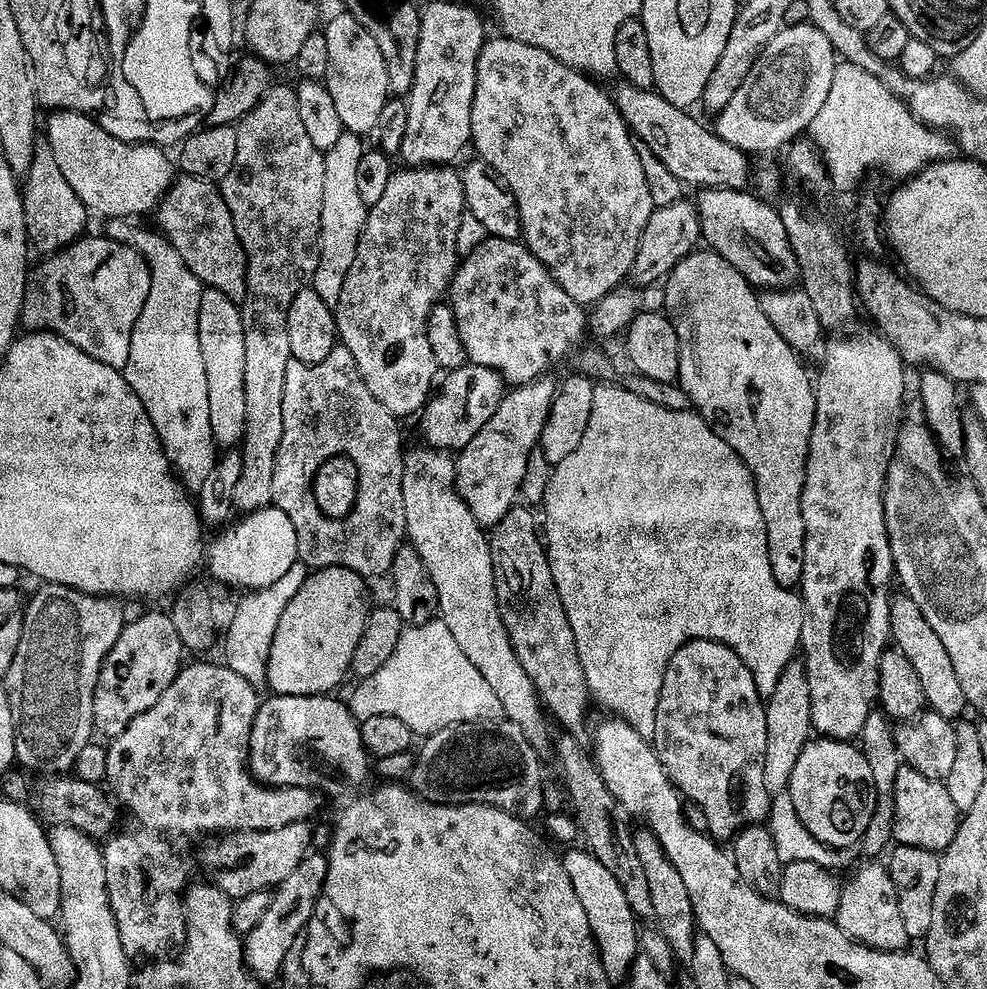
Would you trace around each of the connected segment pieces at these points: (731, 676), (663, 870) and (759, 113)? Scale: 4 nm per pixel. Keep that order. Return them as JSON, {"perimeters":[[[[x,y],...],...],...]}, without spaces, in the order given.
{"perimeters":[[[[695,640],[678,650],[666,670],[666,678],[662,682],[662,698],[658,698],[658,722],[656,723],[656,735],[654,737],[654,747],[666,774],[670,777],[673,785],[678,789],[681,797],[693,800],[700,807],[700,812],[704,815],[704,820],[708,823],[707,831],[713,840],[717,842],[735,841],[741,832],[748,828],[755,828],[763,825],[768,816],[772,813],[773,792],[766,786],[766,746],[768,745],[768,727],[766,726],[766,700],[758,694],[758,686],[754,682],[754,674],[734,654],[732,648],[727,648],[725,644],[719,644],[713,640]]],[[[647,831],[635,833],[638,846],[638,859],[646,870],[646,879],[650,885],[650,902],[654,902],[654,924],[670,942],[670,950],[676,955],[681,965],[691,965],[694,958],[694,942],[698,935],[698,925],[694,906],[690,902],[690,894],[686,890],[686,882],[682,882],[682,874],[674,870],[674,862],[666,858],[666,850],[656,841],[655,836]]],[[[815,23],[784,27],[774,42],[762,50],[762,58],[754,62],[754,70],[750,70],[730,106],[715,117],[716,136],[749,154],[787,149],[792,141],[801,139],[811,129],[822,106],[826,106],[837,63],[833,37]]]]}

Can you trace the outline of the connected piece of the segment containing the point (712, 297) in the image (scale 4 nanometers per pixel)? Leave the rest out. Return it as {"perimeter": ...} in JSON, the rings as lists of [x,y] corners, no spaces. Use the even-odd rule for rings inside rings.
{"perimeter":[[[693,252],[666,277],[663,288],[663,307],[680,343],[678,383],[692,399],[698,415],[714,429],[722,442],[726,442],[726,446],[740,455],[750,470],[758,490],[758,506],[762,506],[762,518],[766,518],[770,570],[774,570],[774,578],[782,587],[795,589],[803,577],[805,565],[806,522],[802,519],[802,496],[806,486],[811,431],[814,430],[816,417],[813,377],[808,377],[800,361],[803,360],[801,353],[794,351],[786,338],[770,326],[766,314],[762,314],[757,289],[717,252]]]}

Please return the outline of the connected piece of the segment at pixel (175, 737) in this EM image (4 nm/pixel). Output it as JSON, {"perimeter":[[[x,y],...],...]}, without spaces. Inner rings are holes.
{"perimeter":[[[223,663],[191,664],[181,668],[170,690],[166,690],[166,694],[162,694],[162,698],[158,698],[158,702],[150,706],[146,714],[138,714],[138,718],[128,724],[126,731],[115,737],[106,748],[106,780],[108,784],[112,783],[111,795],[136,823],[125,832],[117,831],[102,848],[110,906],[118,922],[122,946],[130,958],[160,956],[175,944],[177,947],[187,933],[186,893],[190,887],[188,860],[176,849],[175,840],[183,836],[212,838],[217,834],[235,832],[277,831],[291,823],[311,821],[312,815],[320,808],[321,793],[311,788],[269,787],[260,793],[261,785],[254,782],[248,763],[250,689],[246,678],[234,674],[234,670]]]}

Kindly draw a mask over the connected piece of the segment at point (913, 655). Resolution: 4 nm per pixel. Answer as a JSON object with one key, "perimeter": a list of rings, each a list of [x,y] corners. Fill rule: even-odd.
{"perimeter":[[[906,594],[893,595],[890,606],[890,626],[892,627],[891,643],[895,651],[906,654],[910,666],[914,666],[918,679],[922,681],[925,705],[942,718],[953,722],[959,721],[963,717],[960,715],[966,710],[969,711],[968,699],[962,690],[962,682],[958,682],[958,674],[954,671],[954,661],[946,651],[946,646],[942,646],[934,626],[926,622],[926,614],[918,610],[918,602],[914,602]]]}

